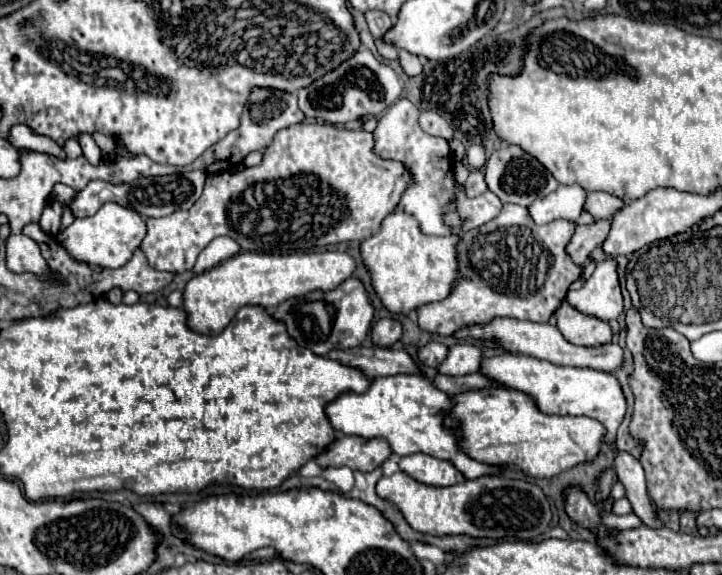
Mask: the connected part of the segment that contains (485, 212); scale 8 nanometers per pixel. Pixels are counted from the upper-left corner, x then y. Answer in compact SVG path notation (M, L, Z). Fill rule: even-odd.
M399 99L387 109L385 115L379 117L377 127L373 131L373 141L375 141L373 153L383 159L393 159L403 163L411 173L411 183L403 191L397 211L411 213L419 221L419 227L425 235L453 235L457 231L463 233L463 231L481 227L483 223L497 217L503 209L503 201L495 193L485 191L483 195L471 199L465 195L463 187L453 179L451 167L443 175L443 163L451 163L449 143L445 139L427 135L419 127L417 119L419 119L419 109L409 99ZM451 211L455 211L463 219L461 225L457 227L445 225L445 217Z

